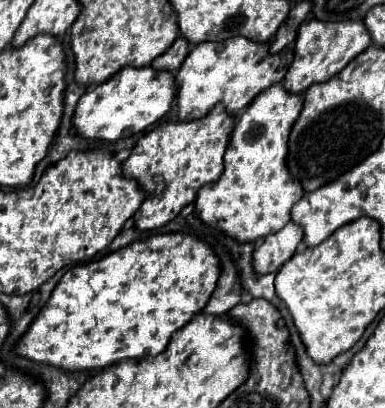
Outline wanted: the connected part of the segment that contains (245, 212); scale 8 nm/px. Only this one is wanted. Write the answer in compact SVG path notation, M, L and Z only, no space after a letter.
M278 83L262 91L240 115L224 155L226 171L218 181L202 187L196 199L196 213L206 225L242 243L254 243L280 231L290 221L292 205L304 195L302 185L290 177L286 167L288 137L302 111L302 103L300 93L294 95Z

